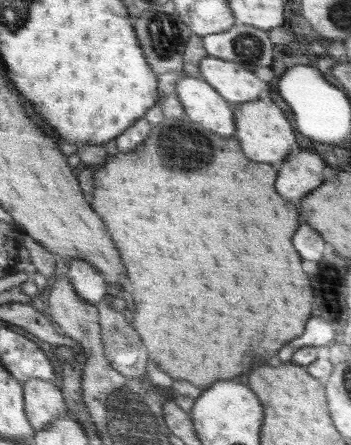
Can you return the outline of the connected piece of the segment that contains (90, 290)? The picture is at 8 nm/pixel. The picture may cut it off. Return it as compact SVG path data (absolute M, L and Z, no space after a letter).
M83 259L71 261L67 277L80 297L87 302L96 305L105 299L107 284L105 284L103 276L99 274L99 270L91 262L85 262Z

